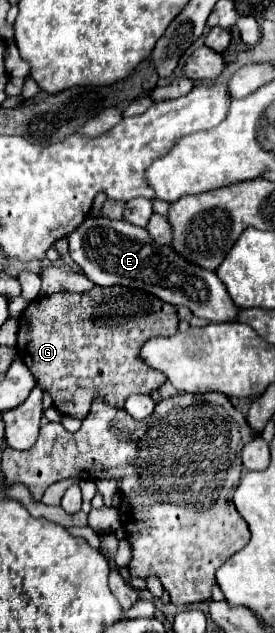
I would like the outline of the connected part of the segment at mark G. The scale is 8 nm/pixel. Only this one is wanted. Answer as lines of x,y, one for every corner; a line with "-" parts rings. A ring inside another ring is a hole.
95,286
93,290
87,290
83,294
71,294
71,292
57,292
57,294
51,294
51,296
43,296
43,298
37,298
33,300
25,312
21,314
19,318
19,332
17,332
17,356
27,364
27,368
31,370
31,374
37,378
37,384
51,394
53,398
53,406
61,412
61,414
67,414
67,416
73,416
73,418
79,418
83,420
87,414
89,414
89,408
91,408
91,402
95,398
95,392
99,392
105,402
109,406
115,406
115,408
123,408
125,400
131,396
131,394
149,394
151,390
157,390
161,388
161,384
167,380
161,372
149,368
145,362
139,360
139,348
143,346
143,342
147,342
149,338
155,338
155,336
173,336
177,332
177,324
179,324
179,318
175,314
175,306
159,300
157,296
149,294
149,292
141,292
141,290
133,290
133,288
125,288
125,286
109,286
109,288
103,288
103,286
-
67,308
73,308
73,312
67,312

